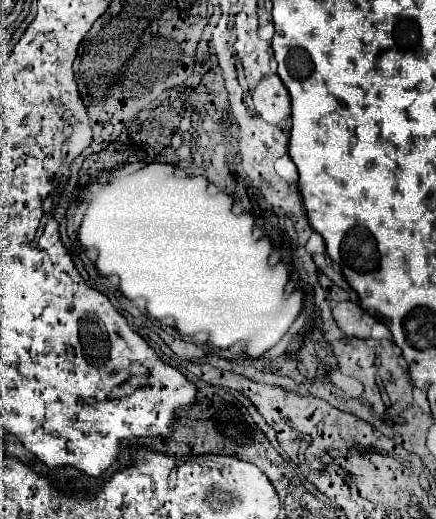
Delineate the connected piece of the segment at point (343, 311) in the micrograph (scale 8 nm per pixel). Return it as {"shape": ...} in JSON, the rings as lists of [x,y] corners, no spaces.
{"shape":[[[347,300],[347,302],[339,302],[333,308],[333,318],[337,322],[337,326],[353,338],[369,338],[369,330],[375,324],[375,318],[371,314],[367,314],[365,310],[361,310],[355,302]]]}

